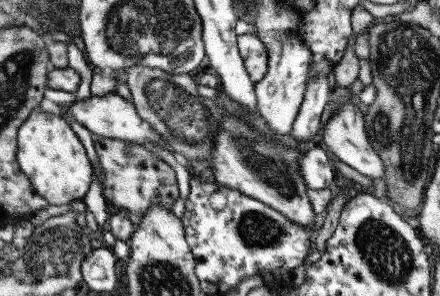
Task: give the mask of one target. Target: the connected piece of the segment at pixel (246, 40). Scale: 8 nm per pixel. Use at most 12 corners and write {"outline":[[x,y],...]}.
{"outline":[[236,36],[249,79],[257,84],[266,72],[267,49],[259,37]]}

